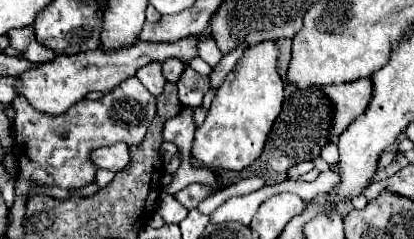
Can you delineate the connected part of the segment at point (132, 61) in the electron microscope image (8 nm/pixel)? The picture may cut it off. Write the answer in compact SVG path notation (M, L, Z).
M185 37L175 43L143 43L139 41L137 45L129 49L119 49L119 51L85 51L77 55L57 55L53 61L47 63L37 63L35 67L27 69L25 73L19 75L21 83L17 87L17 95L23 95L29 105L41 113L47 113L51 117L63 115L71 105L81 101L89 91L103 91L109 93L113 87L117 87L121 81L129 79L135 75L135 71L151 61L165 61L169 57L177 57L183 63L189 59L197 57L195 51L195 37Z

